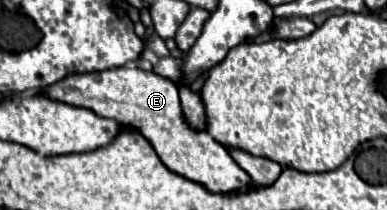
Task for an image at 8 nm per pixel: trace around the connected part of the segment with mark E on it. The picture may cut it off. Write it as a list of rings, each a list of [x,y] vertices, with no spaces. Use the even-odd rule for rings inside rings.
[[[124,65],[98,73],[74,73],[48,87],[56,101],[84,107],[100,117],[138,129],[156,149],[160,161],[174,173],[200,183],[210,193],[244,193],[252,189],[250,175],[230,157],[228,149],[216,143],[208,133],[194,131],[182,117],[178,87],[156,73],[142,71],[136,65]]]

